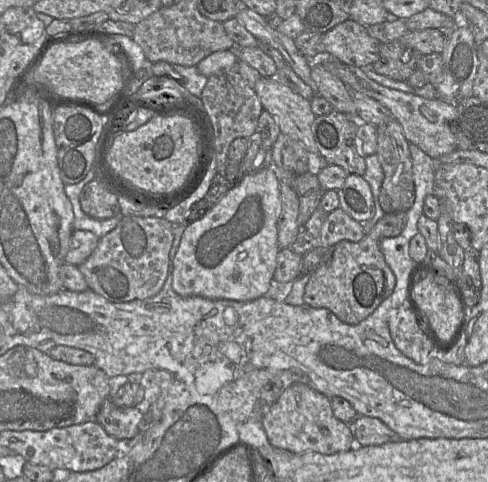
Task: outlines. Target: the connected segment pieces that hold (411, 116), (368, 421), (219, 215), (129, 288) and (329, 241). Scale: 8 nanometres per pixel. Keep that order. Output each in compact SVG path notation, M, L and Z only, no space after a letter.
M336 59L323 63L324 68L339 78L351 91L362 93L388 108L392 117L402 127L403 134L409 143L418 146L432 159L457 149L455 137L451 131L451 123L456 116L456 106L440 98L425 99L415 94L404 93L384 87L370 79L363 68L348 65Z
M359 415L351 424L354 439L362 446L401 441L401 437L378 418Z
M273 166L248 174L202 218L189 223L173 261L172 289L183 297L252 301L272 288L280 251L277 220L280 194Z
M124 216L113 230L99 239L95 250L78 265L78 268L87 281L88 290L107 300L113 302L144 300L156 295L164 285L173 239L173 224L164 217Z
M338 207L328 213L317 242L318 246L326 250L340 241L358 242L365 234L362 223L352 219Z

